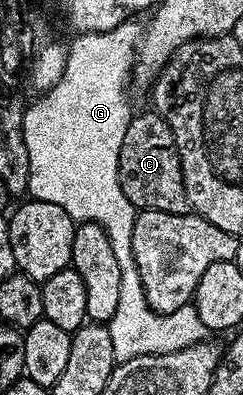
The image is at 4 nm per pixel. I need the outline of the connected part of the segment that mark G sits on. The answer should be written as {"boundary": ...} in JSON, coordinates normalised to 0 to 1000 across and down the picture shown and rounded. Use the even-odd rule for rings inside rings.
{"boundary":[[[527,48],[440,78],[296,91],[296,104],[276,114],[276,157],[251,200],[218,223],[160,241],[128,268],[95,276],[103,372],[119,372],[123,496],[185,514],[235,514],[235,524],[272,534],[313,565],[399,565],[449,595],[449,615],[465,615],[465,646],[481,646],[481,668],[498,673],[498,759],[481,767],[481,787],[449,815],[477,916],[519,914],[527,904],[572,904],[597,889],[700,886],[712,873],[704,813],[737,813],[728,858],[835,858],[860,843],[827,818],[798,770],[749,772],[737,797],[704,792],[704,808],[671,808],[671,792],[621,782],[580,727],[564,666],[547,656],[547,575],[564,532],[531,514],[514,484],[498,484],[490,385],[547,294],[547,273],[539,276],[535,261],[523,258],[523,203],[543,203],[572,96],[588,91],[593,66],[568,63],[564,56],[568,51]]]}

